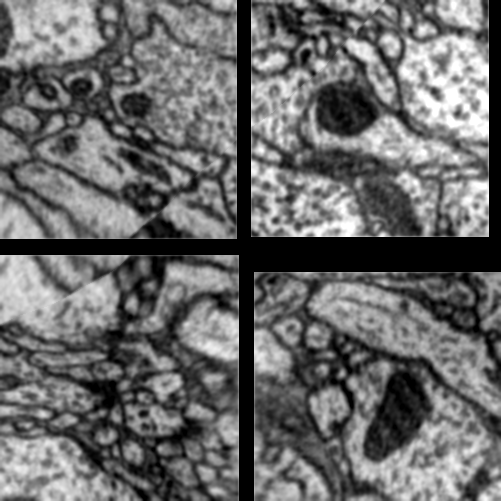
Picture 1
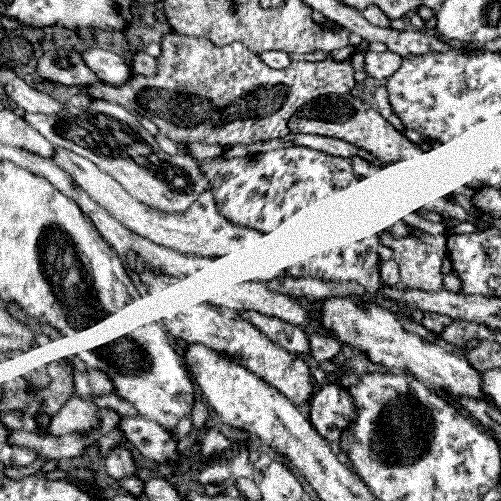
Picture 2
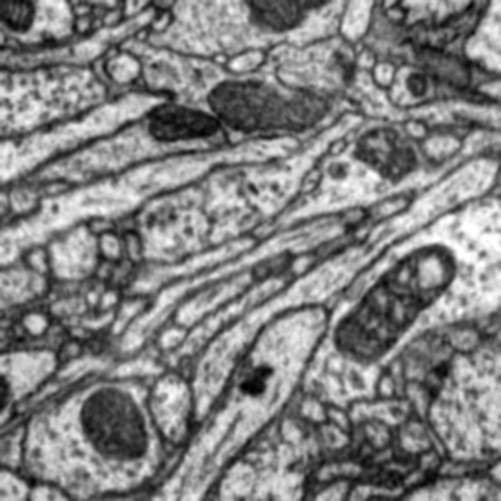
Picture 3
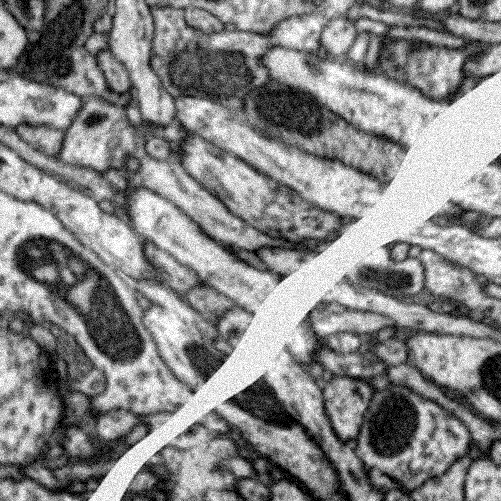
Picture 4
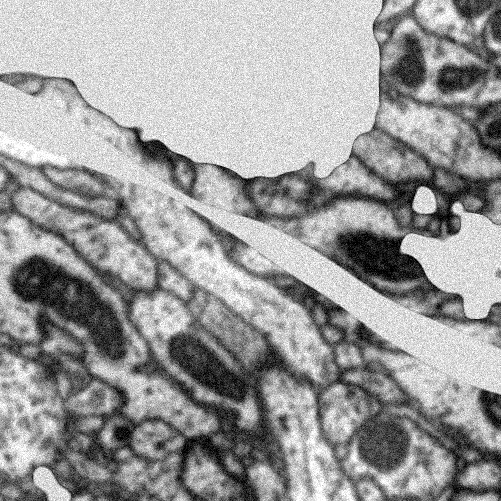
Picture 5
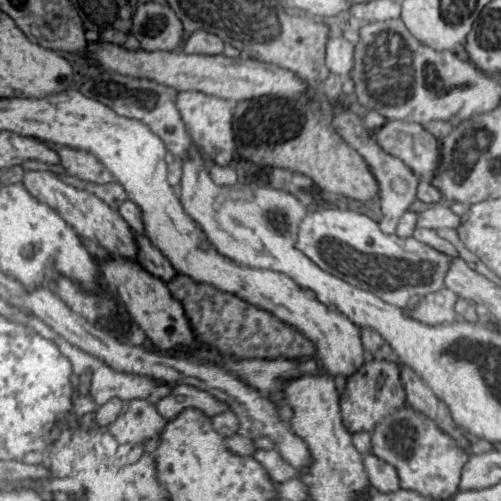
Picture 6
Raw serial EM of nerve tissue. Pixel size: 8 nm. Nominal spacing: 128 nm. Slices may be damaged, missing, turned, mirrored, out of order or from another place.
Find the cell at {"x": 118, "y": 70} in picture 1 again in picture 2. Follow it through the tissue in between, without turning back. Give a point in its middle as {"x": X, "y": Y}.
{"x": 145, "y": 64}

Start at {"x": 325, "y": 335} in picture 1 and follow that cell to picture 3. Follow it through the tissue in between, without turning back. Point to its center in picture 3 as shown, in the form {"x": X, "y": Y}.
{"x": 170, "y": 337}

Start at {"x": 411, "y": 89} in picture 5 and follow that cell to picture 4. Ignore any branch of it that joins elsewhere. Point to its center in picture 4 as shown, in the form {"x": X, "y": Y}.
{"x": 498, "y": 61}

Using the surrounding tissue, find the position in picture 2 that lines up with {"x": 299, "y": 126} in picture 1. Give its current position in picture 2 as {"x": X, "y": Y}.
{"x": 292, "y": 120}

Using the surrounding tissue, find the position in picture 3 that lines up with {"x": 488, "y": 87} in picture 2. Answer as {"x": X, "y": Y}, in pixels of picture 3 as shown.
{"x": 9, "y": 88}

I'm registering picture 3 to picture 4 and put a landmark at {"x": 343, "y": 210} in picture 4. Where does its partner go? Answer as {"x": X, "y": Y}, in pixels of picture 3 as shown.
{"x": 152, "y": 200}

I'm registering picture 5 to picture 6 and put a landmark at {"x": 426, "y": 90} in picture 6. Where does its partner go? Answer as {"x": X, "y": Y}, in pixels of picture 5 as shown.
{"x": 439, "y": 79}

